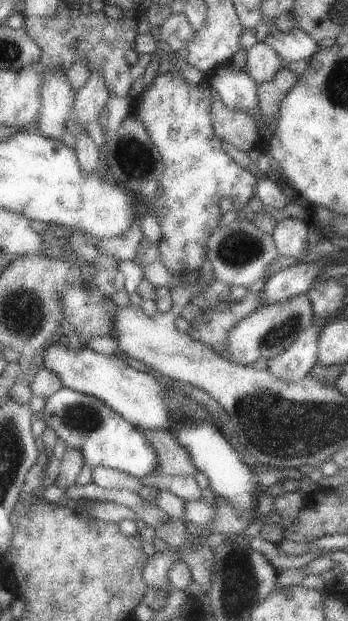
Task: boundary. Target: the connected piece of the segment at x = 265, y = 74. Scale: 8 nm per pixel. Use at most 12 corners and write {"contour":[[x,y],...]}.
{"contour":[[272,46],[247,51],[244,70],[258,84],[272,82],[282,58]]}

